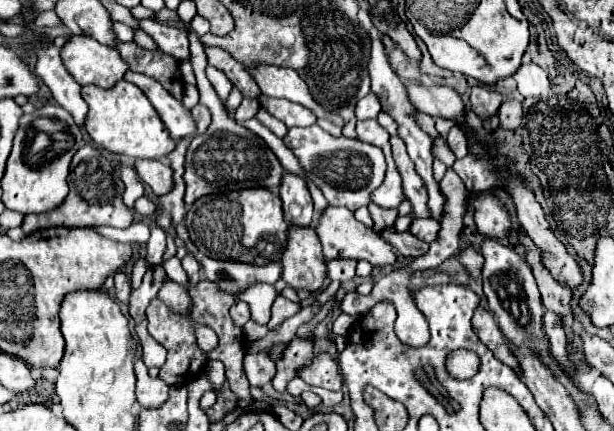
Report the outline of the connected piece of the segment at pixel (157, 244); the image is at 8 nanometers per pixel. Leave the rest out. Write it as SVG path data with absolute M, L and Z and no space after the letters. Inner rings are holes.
M154 227L154 229L152 229L152 237L150 237L150 241L146 243L146 247L148 247L146 261L148 261L150 265L160 265L164 253L166 253L166 233L164 233L160 227Z

